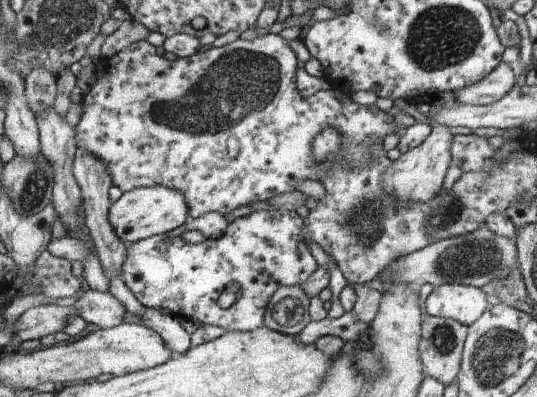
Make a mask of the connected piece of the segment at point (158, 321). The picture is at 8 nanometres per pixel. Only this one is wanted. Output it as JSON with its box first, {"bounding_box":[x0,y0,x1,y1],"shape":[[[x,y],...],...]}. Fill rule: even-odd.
{"bounding_box":[138,308,192,356],"shape":[[[148,308],[145,316],[138,321],[154,329],[173,356],[186,354],[192,348],[192,335],[182,326],[181,318],[161,309]]]}

